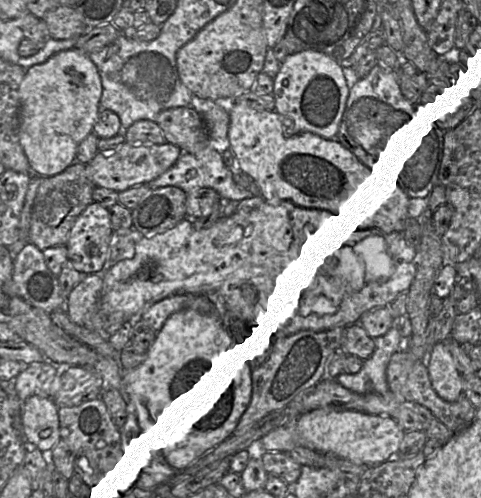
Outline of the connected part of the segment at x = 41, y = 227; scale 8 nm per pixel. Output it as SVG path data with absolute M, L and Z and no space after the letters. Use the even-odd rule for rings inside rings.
M76 161L55 176L40 177L31 213L28 242L40 251L54 246L66 246L75 220L93 202L94 188L95 185L86 174L85 164Z

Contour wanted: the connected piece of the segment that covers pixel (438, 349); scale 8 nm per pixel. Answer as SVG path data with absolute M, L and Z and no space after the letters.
M446 342L428 345L426 367L432 387L439 397L447 402L456 401L463 393L463 379Z

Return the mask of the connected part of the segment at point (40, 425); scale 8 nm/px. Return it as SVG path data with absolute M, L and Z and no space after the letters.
M31 396L21 402L21 423L28 446L51 453L61 440L58 406L51 398Z

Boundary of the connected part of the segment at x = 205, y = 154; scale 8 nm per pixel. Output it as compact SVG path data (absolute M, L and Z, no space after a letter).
M210 146L196 154L181 152L177 161L168 170L143 185L147 185L150 189L175 186L182 189L185 193L199 188L212 188L221 198L236 200L238 202L253 196L249 190L237 186L230 169L224 164L221 154Z

